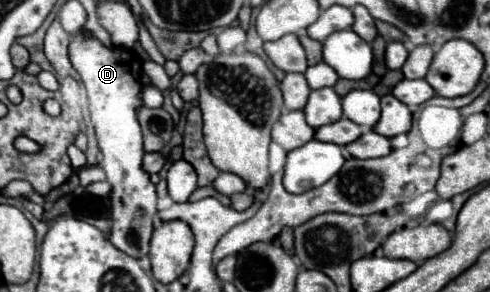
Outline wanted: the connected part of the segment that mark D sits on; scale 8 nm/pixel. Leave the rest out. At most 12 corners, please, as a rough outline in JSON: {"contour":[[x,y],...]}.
{"contour":[[81,28],[69,60],[87,88],[113,210],[109,240],[147,256],[155,184],[141,168],[141,58]]}

